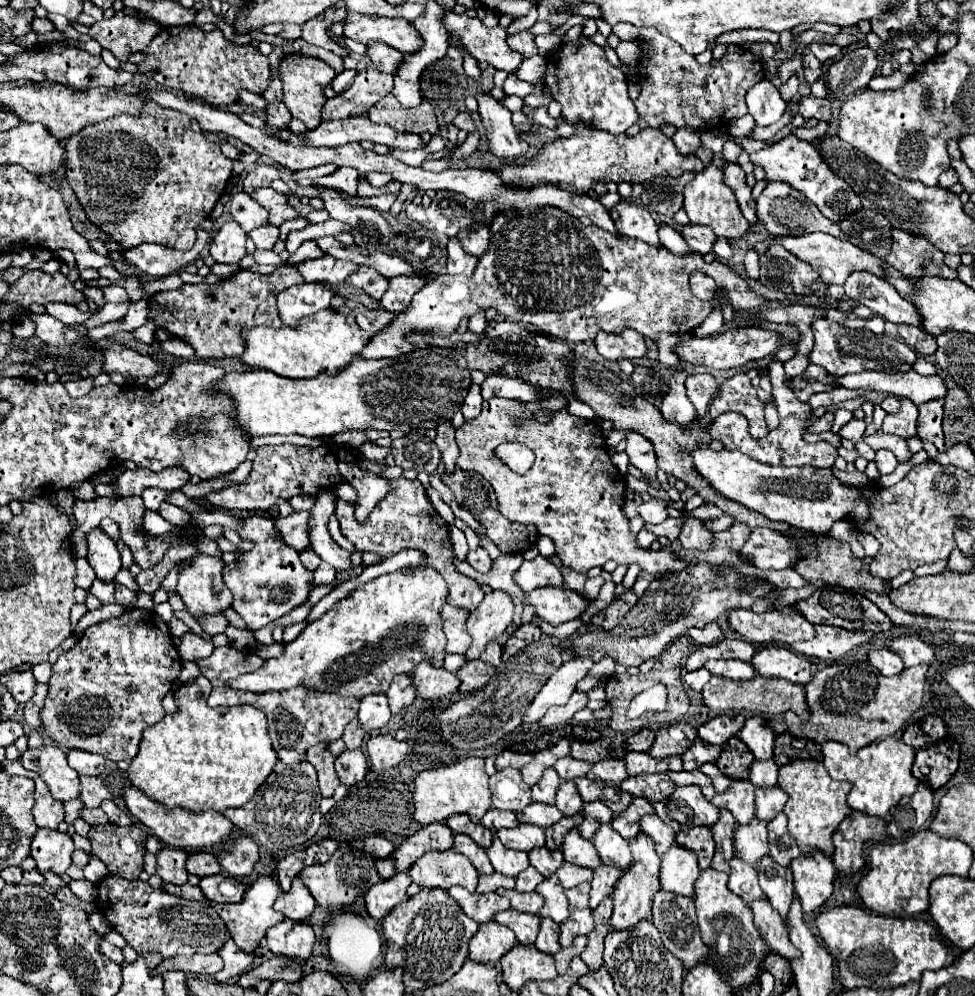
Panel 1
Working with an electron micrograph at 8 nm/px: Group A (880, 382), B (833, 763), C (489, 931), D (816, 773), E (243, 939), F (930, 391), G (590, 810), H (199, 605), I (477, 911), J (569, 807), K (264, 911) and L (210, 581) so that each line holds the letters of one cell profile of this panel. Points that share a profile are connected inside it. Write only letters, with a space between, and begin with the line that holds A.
A F
B
C
D
E K
G
H L
I
J

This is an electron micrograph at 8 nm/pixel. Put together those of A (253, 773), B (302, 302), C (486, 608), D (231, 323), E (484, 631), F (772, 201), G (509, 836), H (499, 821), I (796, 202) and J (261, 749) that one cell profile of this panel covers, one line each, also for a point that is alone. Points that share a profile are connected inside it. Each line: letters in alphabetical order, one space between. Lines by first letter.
A J
B
C E
D
F I
G
H

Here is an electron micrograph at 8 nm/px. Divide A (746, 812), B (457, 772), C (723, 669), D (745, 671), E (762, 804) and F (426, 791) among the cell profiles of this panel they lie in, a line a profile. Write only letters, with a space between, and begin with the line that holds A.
A
B F
C D
E

